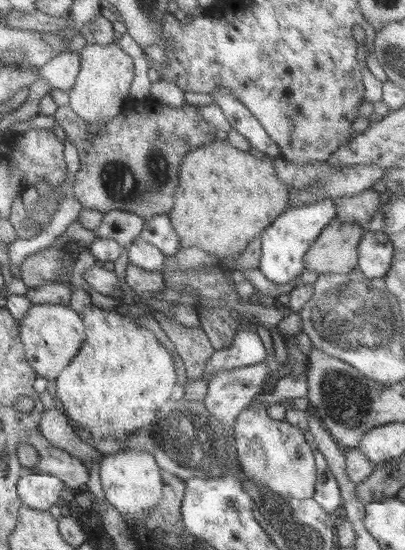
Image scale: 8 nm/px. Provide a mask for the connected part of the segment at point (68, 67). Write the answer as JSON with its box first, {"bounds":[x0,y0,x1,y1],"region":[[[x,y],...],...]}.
{"bounds":[37,49,80,92],"region":[[[72,49],[57,53],[52,60],[37,69],[53,86],[53,89],[68,92],[72,90],[76,82],[80,65],[80,55],[78,51]]]}

